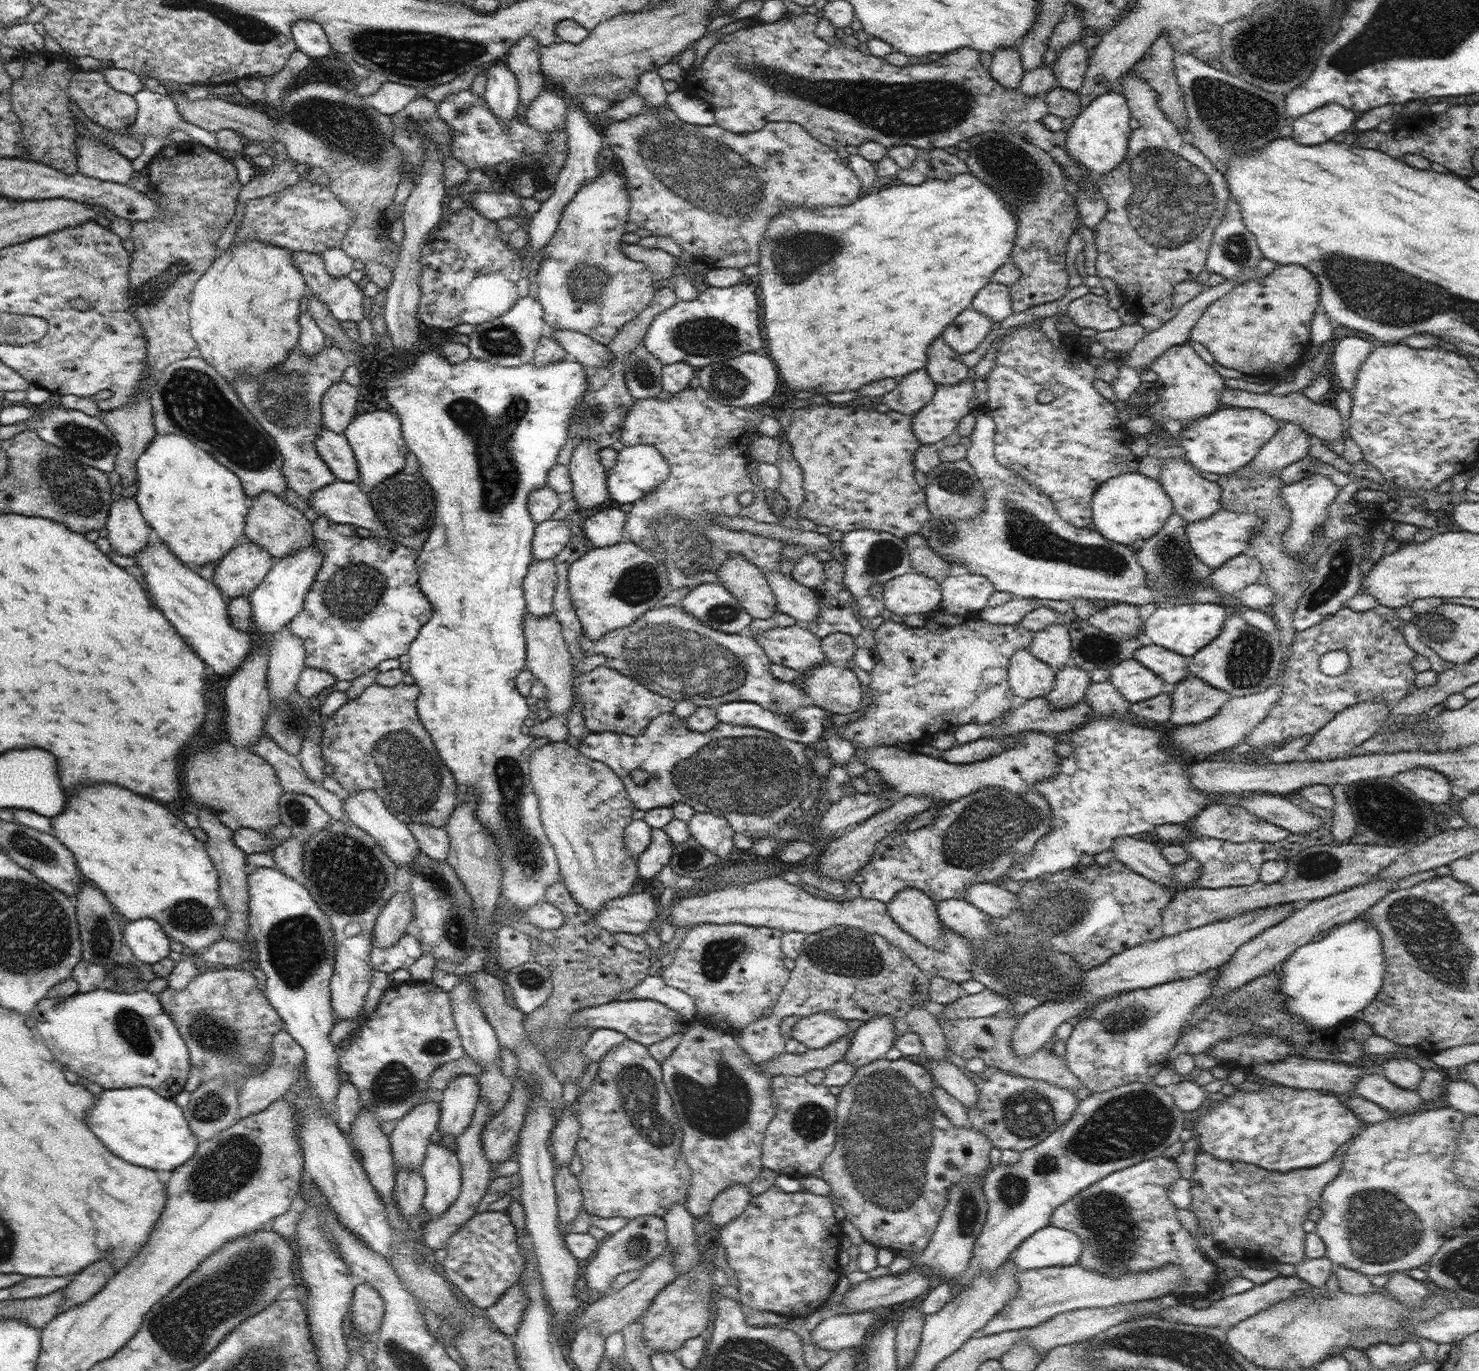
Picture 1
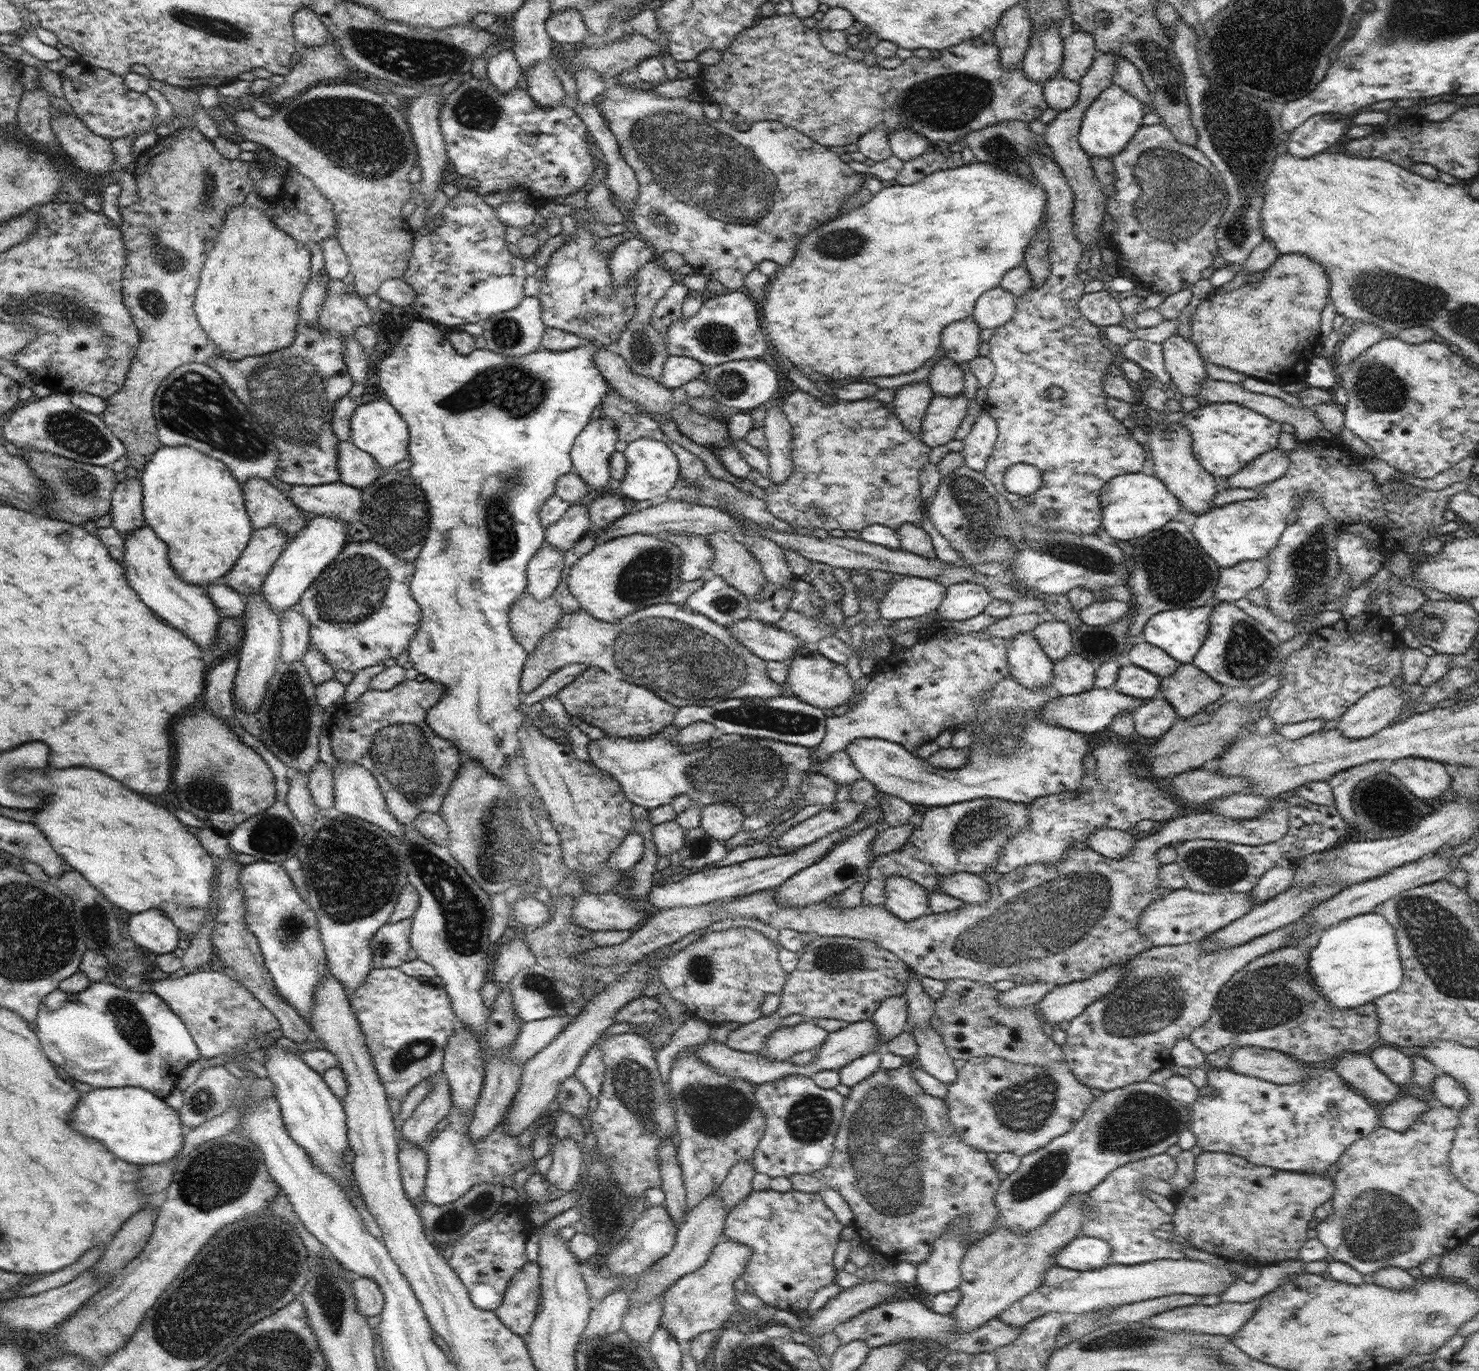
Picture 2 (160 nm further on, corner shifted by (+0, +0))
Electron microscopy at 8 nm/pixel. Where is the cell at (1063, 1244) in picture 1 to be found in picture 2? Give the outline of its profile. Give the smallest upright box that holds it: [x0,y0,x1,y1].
[1055,1234,1111,1271]

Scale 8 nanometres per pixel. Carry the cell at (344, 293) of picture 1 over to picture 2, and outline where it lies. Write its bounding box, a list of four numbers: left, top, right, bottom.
[206,275,373,486]

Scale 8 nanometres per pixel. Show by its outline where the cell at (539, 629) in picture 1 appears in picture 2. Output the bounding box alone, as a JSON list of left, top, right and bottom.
[509,590,563,652]

